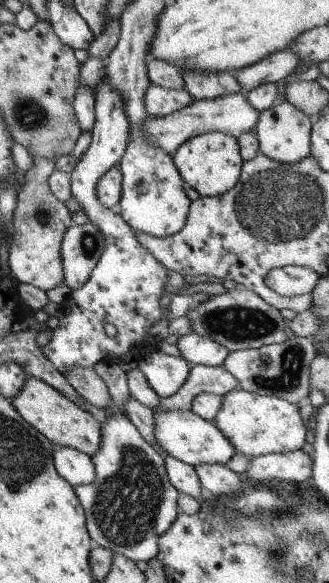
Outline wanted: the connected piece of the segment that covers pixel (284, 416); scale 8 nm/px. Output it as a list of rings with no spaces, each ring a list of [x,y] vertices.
[[[236,388],[221,396],[221,405],[212,421],[235,452],[245,457],[289,453],[306,443],[306,426],[302,424],[298,409],[299,406],[287,400]]]

